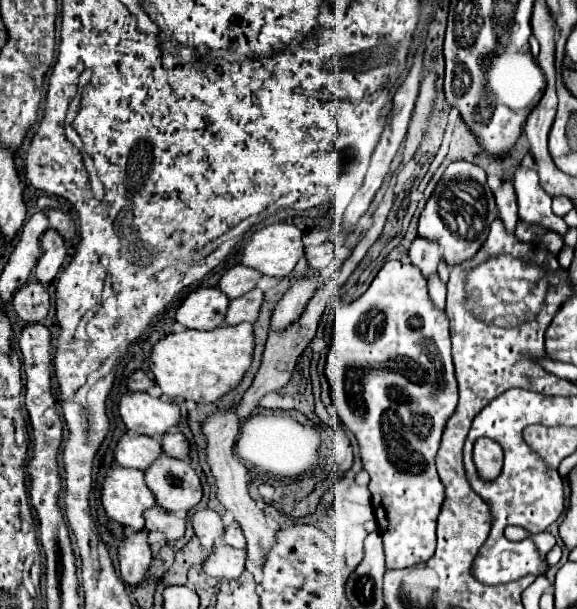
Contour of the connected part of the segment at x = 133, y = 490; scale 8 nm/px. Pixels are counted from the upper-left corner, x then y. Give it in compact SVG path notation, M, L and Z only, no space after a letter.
M114 464L102 482L102 506L108 518L132 530L142 530L142 514L144 510L156 506L156 500L144 484L144 472Z

